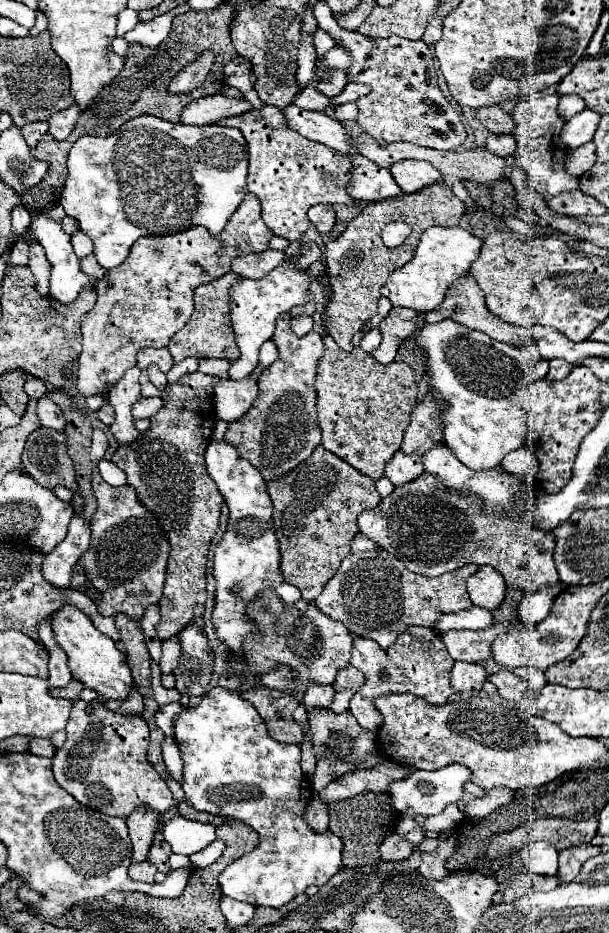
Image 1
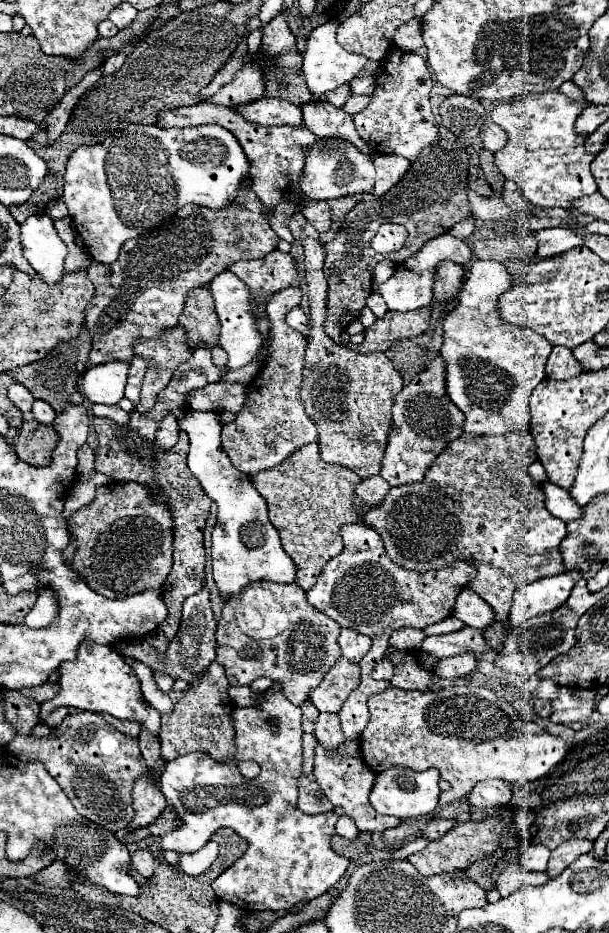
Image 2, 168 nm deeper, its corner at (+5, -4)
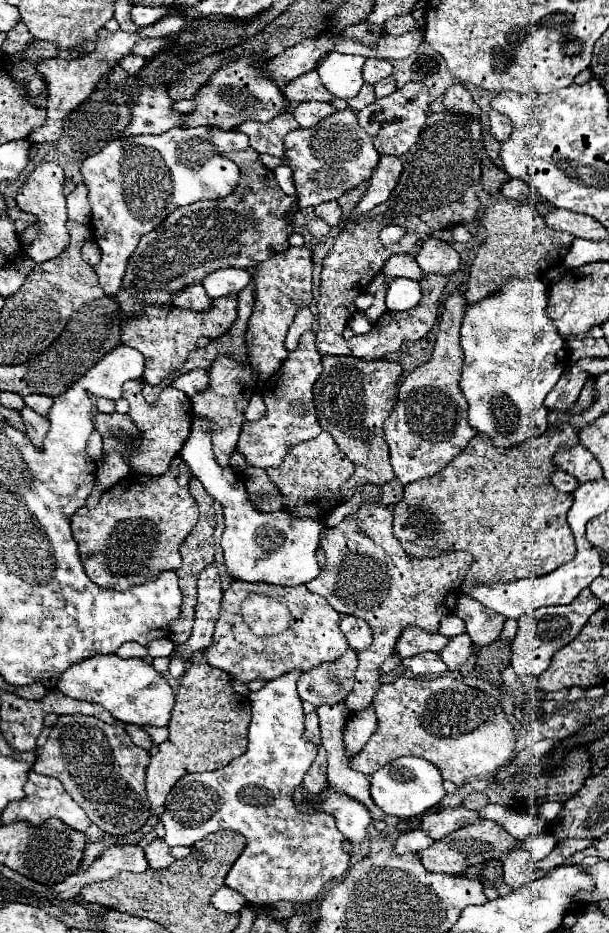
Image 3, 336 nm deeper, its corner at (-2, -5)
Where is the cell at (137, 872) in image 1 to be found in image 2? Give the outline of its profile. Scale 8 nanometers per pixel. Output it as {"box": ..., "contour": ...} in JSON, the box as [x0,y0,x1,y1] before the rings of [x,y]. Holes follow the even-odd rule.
{"box":[132,851,156,877],"contour":[[[136,851],[136,853],[132,853],[132,865],[136,867],[136,871],[142,877],[150,877],[154,873],[154,869],[156,869],[156,861],[154,861],[150,851]]]}

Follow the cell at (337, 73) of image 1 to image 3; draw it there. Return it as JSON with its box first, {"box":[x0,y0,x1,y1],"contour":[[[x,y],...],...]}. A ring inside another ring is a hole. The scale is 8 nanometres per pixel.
{"box":[347,84,375,110],"contour":[[[363,84],[363,88],[359,90],[359,94],[347,100],[347,104],[353,110],[361,110],[361,108],[365,108],[371,102],[375,102],[375,94],[373,94],[373,86],[369,86],[369,84]]]}

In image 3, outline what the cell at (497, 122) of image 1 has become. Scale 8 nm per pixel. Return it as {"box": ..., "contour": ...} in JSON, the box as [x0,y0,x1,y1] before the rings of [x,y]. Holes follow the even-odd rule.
{"box":[443,84,481,120],"contour":[[[453,84],[451,88],[447,88],[447,92],[443,94],[445,100],[445,110],[453,112],[453,114],[465,114],[465,116],[473,116],[475,120],[481,120],[481,108],[477,106],[477,102],[471,98],[469,90],[461,84]]]}

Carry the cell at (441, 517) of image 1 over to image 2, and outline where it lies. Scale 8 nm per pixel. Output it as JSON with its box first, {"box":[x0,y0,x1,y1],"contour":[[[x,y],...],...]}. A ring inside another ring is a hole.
{"box":[364,433,566,621],"contour":[[[532,433],[506,435],[462,435],[454,439],[420,483],[392,487],[378,507],[372,507],[364,523],[374,527],[394,563],[412,571],[428,571],[450,565],[452,561],[468,561],[476,567],[476,576],[466,587],[486,599],[494,609],[496,621],[506,621],[510,599],[518,585],[558,575],[564,571],[560,541],[566,537],[566,523],[552,517],[544,505],[542,485],[528,475],[530,463],[536,461],[536,445]]]}

